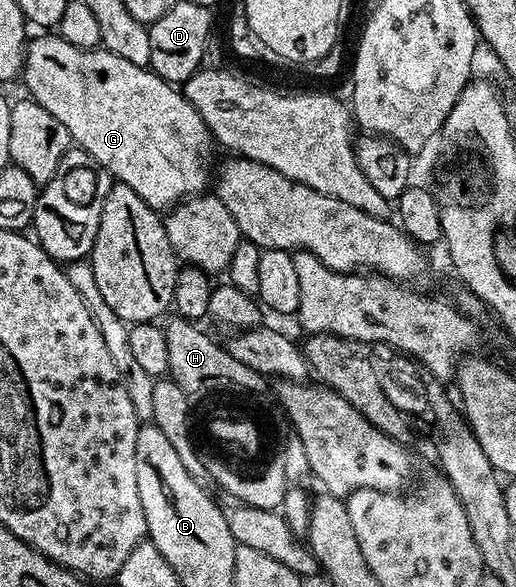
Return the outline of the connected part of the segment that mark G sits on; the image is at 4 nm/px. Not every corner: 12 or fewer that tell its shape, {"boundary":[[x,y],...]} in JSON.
{"boundary":[[31,38],[27,96],[167,211],[209,188],[212,133],[173,82]]}

